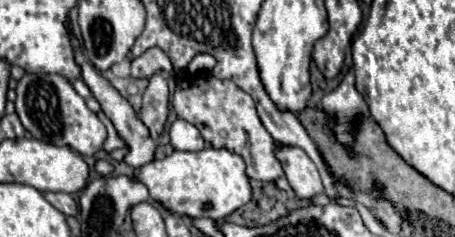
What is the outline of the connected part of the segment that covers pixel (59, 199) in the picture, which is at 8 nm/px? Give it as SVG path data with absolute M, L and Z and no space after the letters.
M48 191L48 193L44 193L44 197L46 197L46 201L50 205L54 205L64 215L76 215L76 211L78 211L76 201L68 193L52 193L52 191Z

